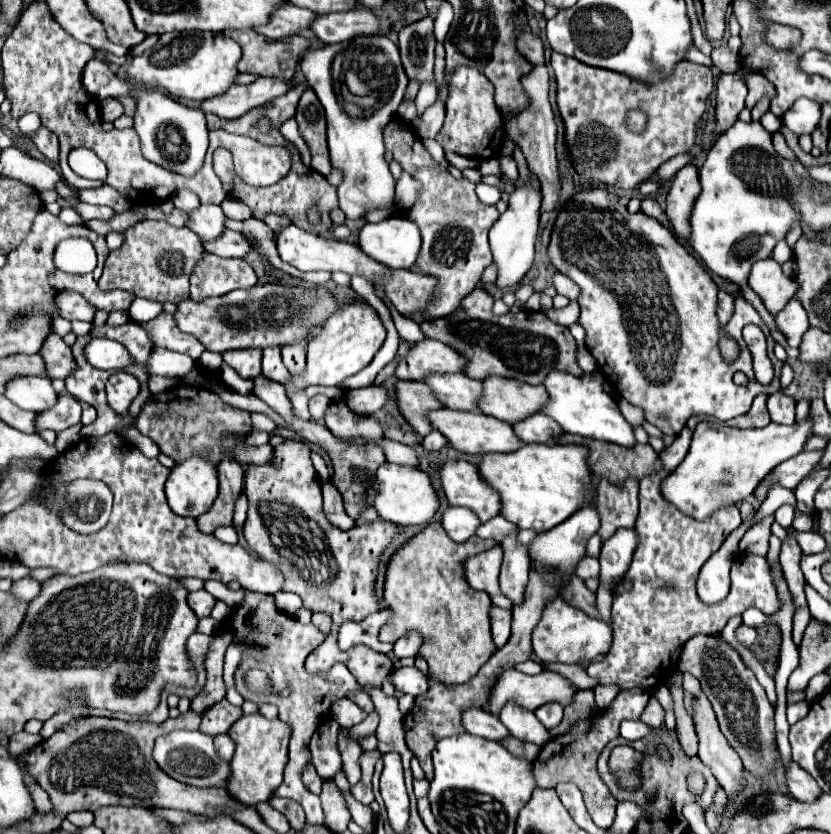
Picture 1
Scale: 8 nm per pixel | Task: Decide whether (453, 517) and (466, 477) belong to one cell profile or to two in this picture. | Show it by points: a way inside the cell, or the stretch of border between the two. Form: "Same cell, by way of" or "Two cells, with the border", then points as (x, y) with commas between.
Two cells, with the border (451, 507), (469, 508), (472, 512), (475, 512), (475, 515), (478, 515), (478, 518), (483, 523)

